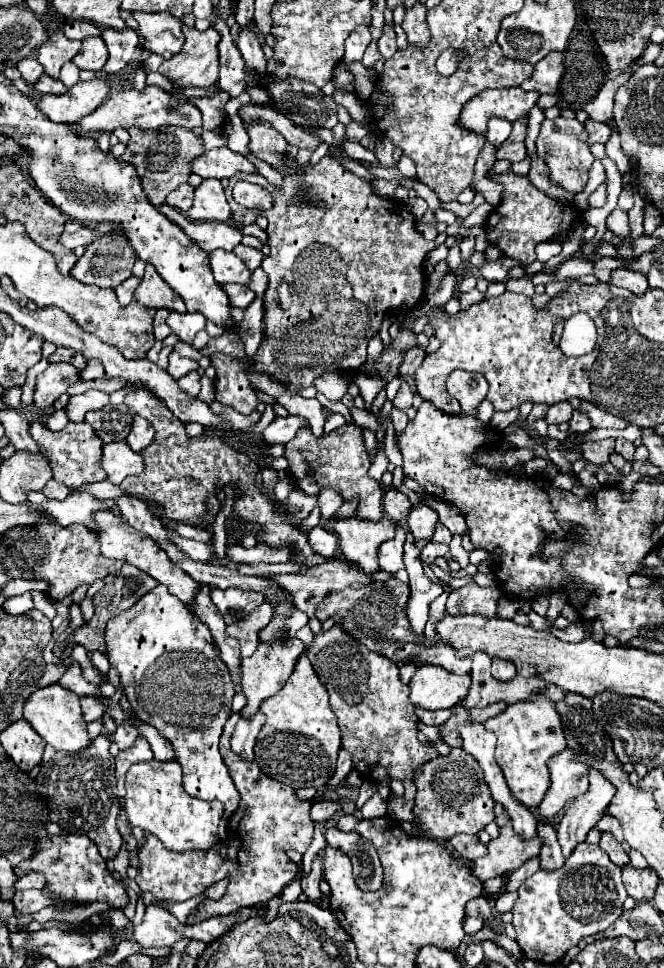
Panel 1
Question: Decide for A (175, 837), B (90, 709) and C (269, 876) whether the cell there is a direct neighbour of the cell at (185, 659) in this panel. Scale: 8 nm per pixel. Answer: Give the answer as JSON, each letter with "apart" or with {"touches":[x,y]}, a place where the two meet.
{"A":{"touches":[195,796]},"B":"apart","C":{"touches":[228,768]}}

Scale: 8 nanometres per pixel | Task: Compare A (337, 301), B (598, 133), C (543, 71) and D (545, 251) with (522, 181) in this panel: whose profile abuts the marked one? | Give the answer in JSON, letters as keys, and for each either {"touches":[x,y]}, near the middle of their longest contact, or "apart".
{"A":"apart","B":"apart","C":"apart","D":{"touches":[539,244]}}

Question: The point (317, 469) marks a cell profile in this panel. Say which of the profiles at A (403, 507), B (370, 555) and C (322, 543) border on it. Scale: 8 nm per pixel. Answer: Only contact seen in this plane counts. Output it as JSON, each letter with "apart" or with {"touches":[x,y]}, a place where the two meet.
{"A":{"touches":[382,504]},"B":{"touches":[369,518]},"C":"apart"}

